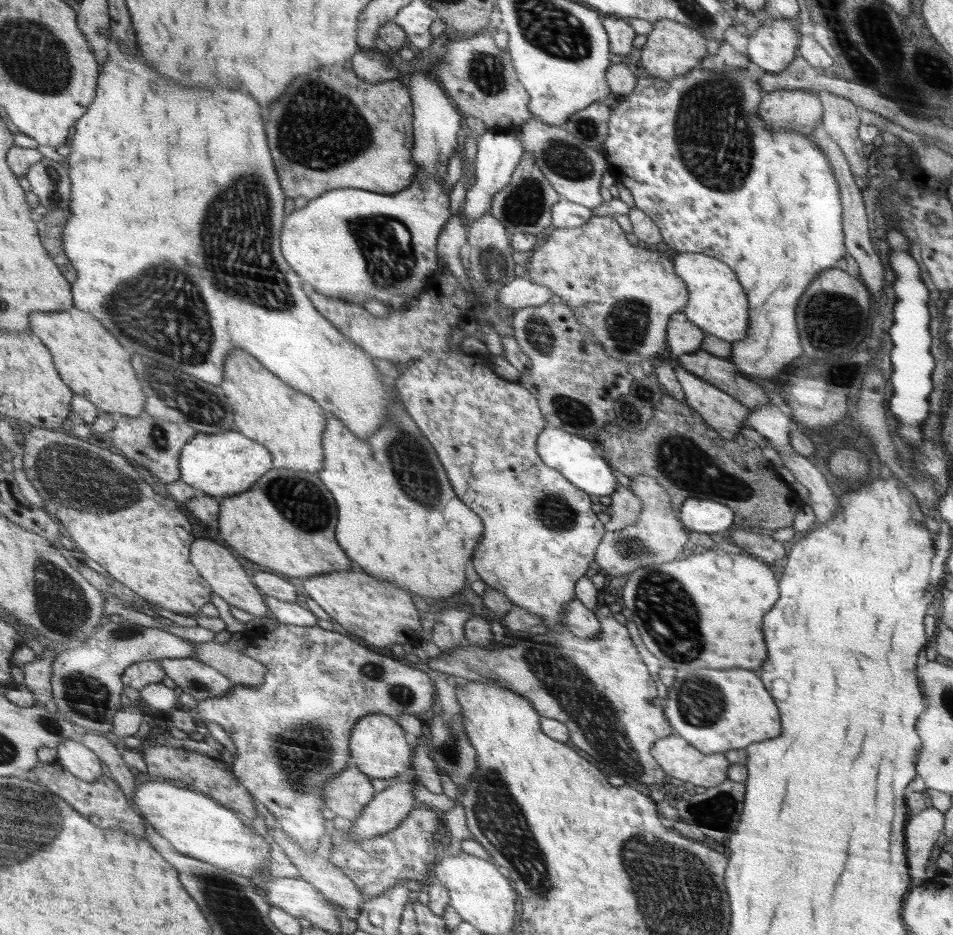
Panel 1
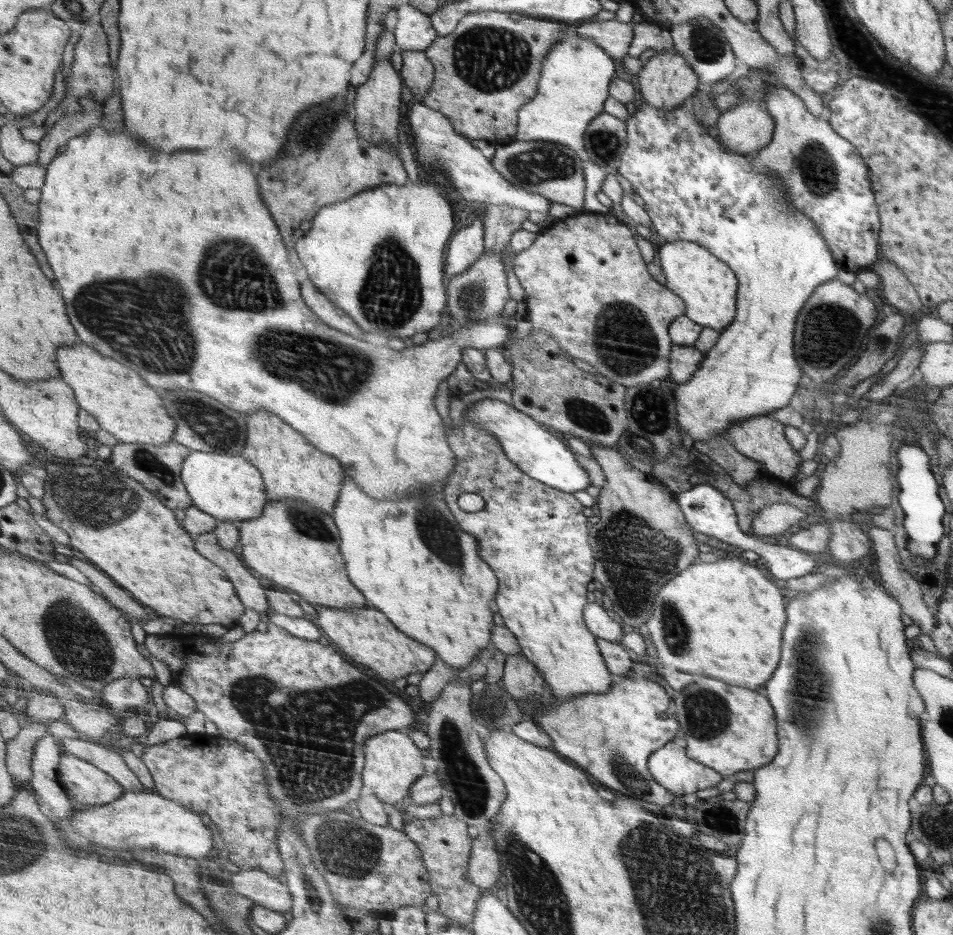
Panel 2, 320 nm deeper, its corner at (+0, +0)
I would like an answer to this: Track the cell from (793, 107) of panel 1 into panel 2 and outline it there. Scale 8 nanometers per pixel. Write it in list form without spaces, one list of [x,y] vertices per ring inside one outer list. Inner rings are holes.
[[[742,101],[732,110],[721,113],[716,125],[716,135],[719,143],[723,144],[723,147],[730,152],[739,152],[746,155],[752,155],[766,147],[772,140],[774,130],[774,116],[771,116],[764,104],[756,101]]]

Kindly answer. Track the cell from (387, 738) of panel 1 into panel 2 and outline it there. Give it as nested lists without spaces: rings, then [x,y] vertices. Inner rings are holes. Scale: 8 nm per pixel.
[[[390,730],[373,736],[365,743],[364,752],[364,784],[368,785],[369,792],[374,793],[389,805],[394,805],[407,798],[413,784],[424,774],[422,754],[414,746],[414,742],[406,734],[402,734],[402,730]]]

